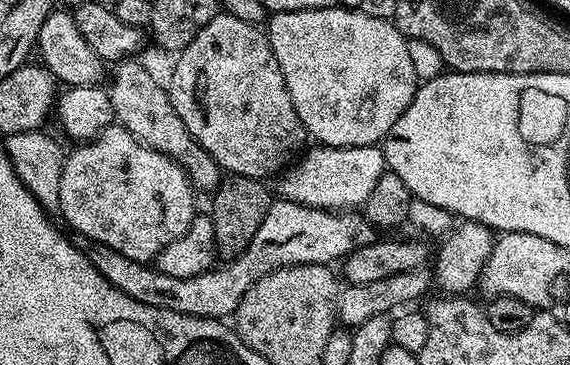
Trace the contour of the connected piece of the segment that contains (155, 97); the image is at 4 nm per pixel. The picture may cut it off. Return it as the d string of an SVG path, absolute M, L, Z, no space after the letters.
M124 59L114 66L115 74L111 77L109 92L111 106L115 112L114 120L126 127L134 137L138 137L144 145L161 151L166 157L171 157L187 172L187 177L196 190L214 190L221 180L219 164L189 135L189 127L181 123L181 115L171 102L170 92L159 86L159 81L139 62L139 59Z

